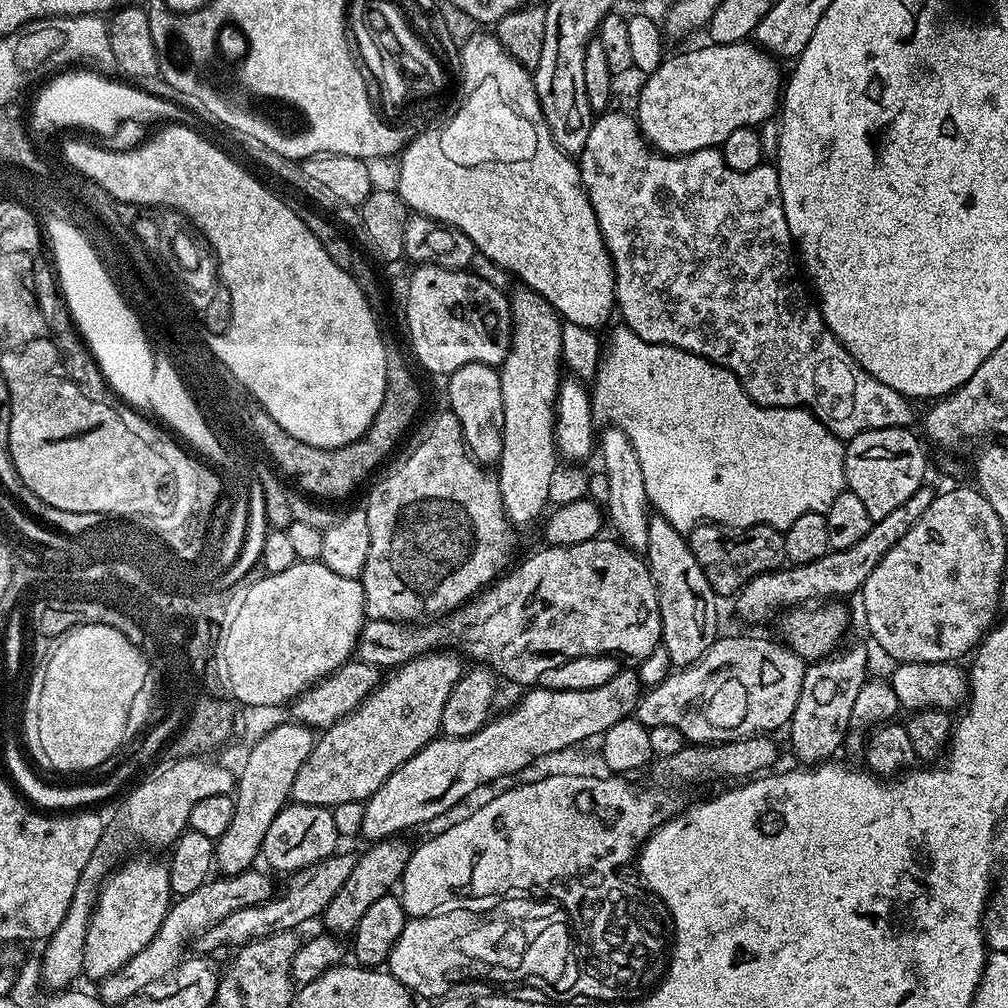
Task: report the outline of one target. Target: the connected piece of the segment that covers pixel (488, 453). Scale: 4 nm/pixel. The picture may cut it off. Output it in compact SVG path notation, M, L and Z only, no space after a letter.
M470 362L466 366L458 366L458 370L454 370L452 375L447 377L446 384L448 384L447 407L455 414L462 426L464 444L468 452L479 464L499 465L504 429L502 382L499 371L490 364Z

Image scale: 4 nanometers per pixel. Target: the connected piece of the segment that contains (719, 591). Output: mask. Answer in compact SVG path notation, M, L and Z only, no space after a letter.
M697 524L686 539L694 558L698 558L698 566L702 566L702 574L706 574L706 582L716 591L717 597L731 597L739 593L748 581L767 572L775 572L786 564L786 542L781 529L771 528L768 524L755 524L749 528L726 528L718 524Z

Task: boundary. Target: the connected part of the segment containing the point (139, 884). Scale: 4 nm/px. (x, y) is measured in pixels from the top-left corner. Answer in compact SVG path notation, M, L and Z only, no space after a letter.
M132 860L129 864L123 864L101 884L92 916L88 919L82 972L93 982L105 980L110 974L126 966L126 962L130 962L130 958L134 958L138 950L150 946L174 900L167 863Z

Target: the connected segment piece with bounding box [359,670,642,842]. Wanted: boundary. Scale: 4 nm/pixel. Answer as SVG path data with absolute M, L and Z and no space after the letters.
M635 671L620 672L609 678L605 684L596 684L593 688L568 688L559 692L556 688L540 688L532 686L528 692L509 712L500 717L489 719L483 728L466 738L437 738L431 740L414 758L410 758L382 786L378 786L376 793L368 797L364 804L362 824L359 835L368 842L386 840L395 834L404 834L407 828L416 828L419 824L428 824L439 816L444 816L455 804L460 804L471 792L479 790L483 784L491 780L500 780L503 776L512 776L523 770L527 764L535 762L539 756L548 756L551 752L560 752L563 748L572 748L591 736L603 737L614 722L629 719L635 713L636 705L642 695L642 683Z

